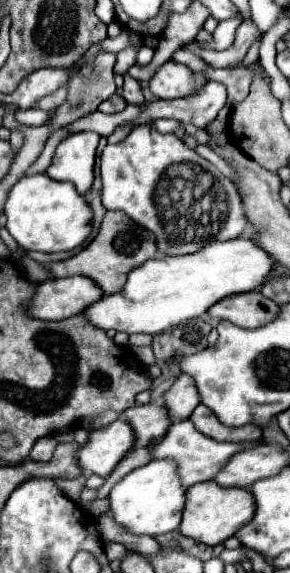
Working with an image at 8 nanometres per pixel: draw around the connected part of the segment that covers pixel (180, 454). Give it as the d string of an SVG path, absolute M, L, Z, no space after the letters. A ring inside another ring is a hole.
M189 419L185 421L179 421L179 423L173 423L167 431L167 435L157 443L157 447L151 451L153 459L175 459L177 461L177 471L179 471L179 477L183 481L183 487L191 487L195 483L201 483L201 481L211 481L215 479L215 475L223 469L223 465L231 459L231 455L239 453L239 451L245 451L245 449L251 449L255 445L261 445L263 441L253 441L253 443L217 443L215 439L207 439L207 435L201 435L201 431L197 431L193 427L193 423Z

